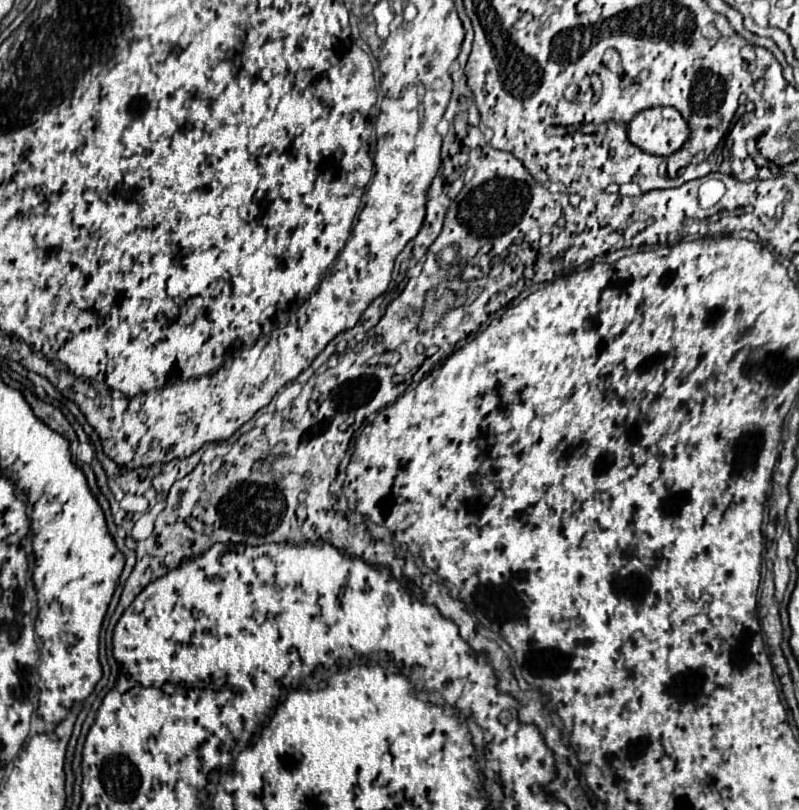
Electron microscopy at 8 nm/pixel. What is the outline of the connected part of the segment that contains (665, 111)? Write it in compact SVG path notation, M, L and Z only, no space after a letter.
M649 108L629 122L629 140L647 154L671 156L689 136L691 128L675 108Z

